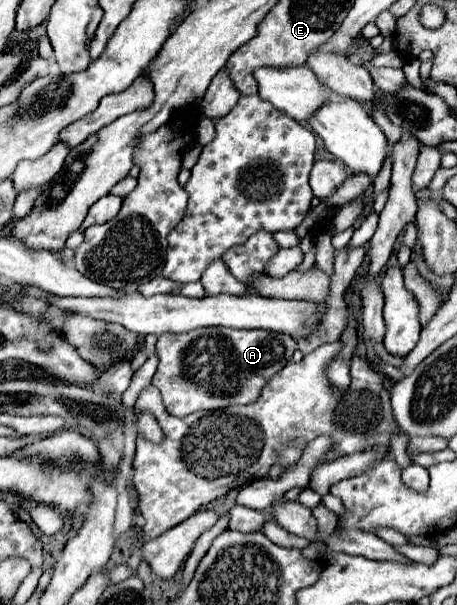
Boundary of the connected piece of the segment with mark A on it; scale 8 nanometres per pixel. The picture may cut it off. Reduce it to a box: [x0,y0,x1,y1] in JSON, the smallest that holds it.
[152,327,296,417]

